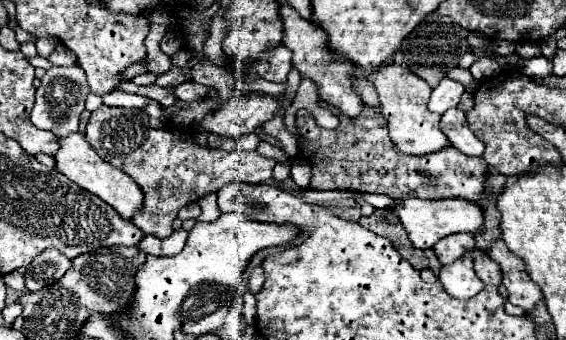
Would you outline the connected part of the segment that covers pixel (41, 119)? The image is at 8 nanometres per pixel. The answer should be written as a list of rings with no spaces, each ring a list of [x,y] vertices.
[[[79,65],[71,67],[51,67],[43,79],[41,87],[35,95],[35,107],[31,111],[31,123],[39,129],[47,129],[57,137],[69,137],[79,131],[79,115],[85,109],[85,97],[89,93],[89,85],[85,79],[85,71]]]

